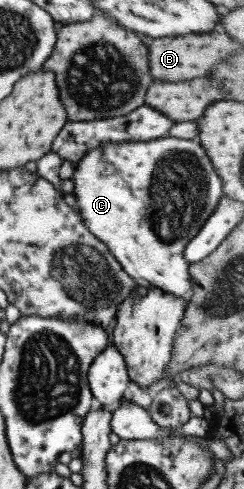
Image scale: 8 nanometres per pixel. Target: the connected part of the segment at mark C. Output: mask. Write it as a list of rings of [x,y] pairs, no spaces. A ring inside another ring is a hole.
[[[165,137],[157,138],[149,141],[136,141],[136,142],[125,142],[121,143],[107,143],[107,145],[101,145],[99,149],[91,149],[91,151],[85,153],[81,157],[81,161],[77,161],[77,165],[73,167],[73,172],[70,178],[74,185],[74,191],[71,193],[77,202],[77,213],[81,217],[85,228],[101,243],[107,246],[107,249],[120,267],[123,272],[127,273],[136,280],[137,284],[145,287],[157,287],[165,293],[171,293],[173,297],[181,297],[185,302],[188,301],[190,296],[194,293],[194,285],[192,277],[188,271],[189,264],[183,258],[183,251],[185,244],[191,240],[203,226],[203,223],[207,220],[207,217],[212,215],[215,210],[219,199],[222,195],[222,187],[220,177],[215,173],[214,169],[211,169],[209,165],[209,159],[205,157],[205,151],[199,147],[199,143],[195,141],[185,141],[185,139],[177,137]]]

